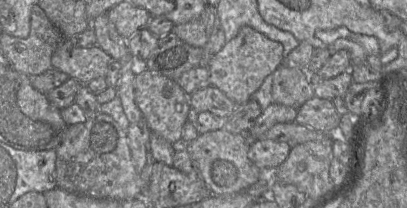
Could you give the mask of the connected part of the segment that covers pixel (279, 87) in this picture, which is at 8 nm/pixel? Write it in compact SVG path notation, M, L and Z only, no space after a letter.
M283 61L272 75L272 99L277 104L298 109L315 96L305 70L286 66Z

